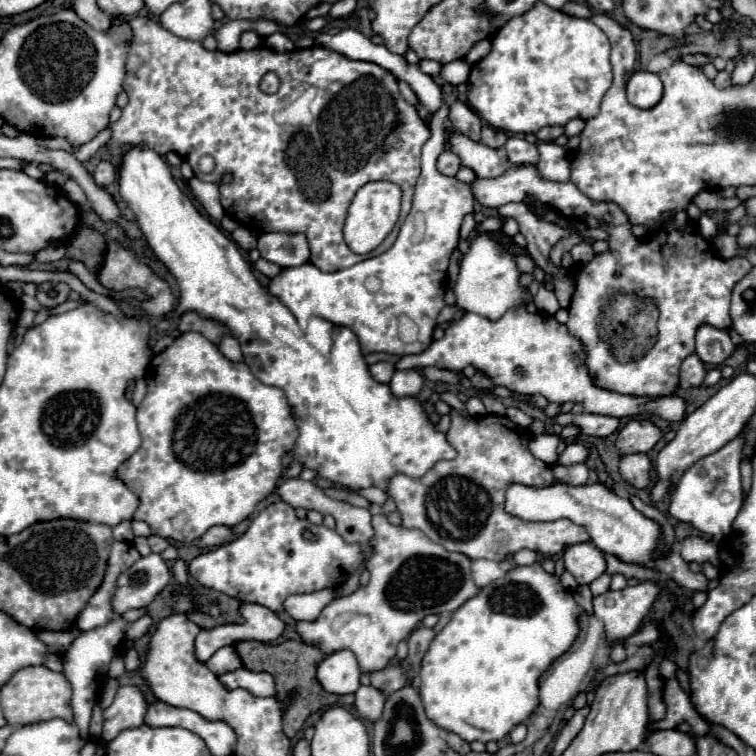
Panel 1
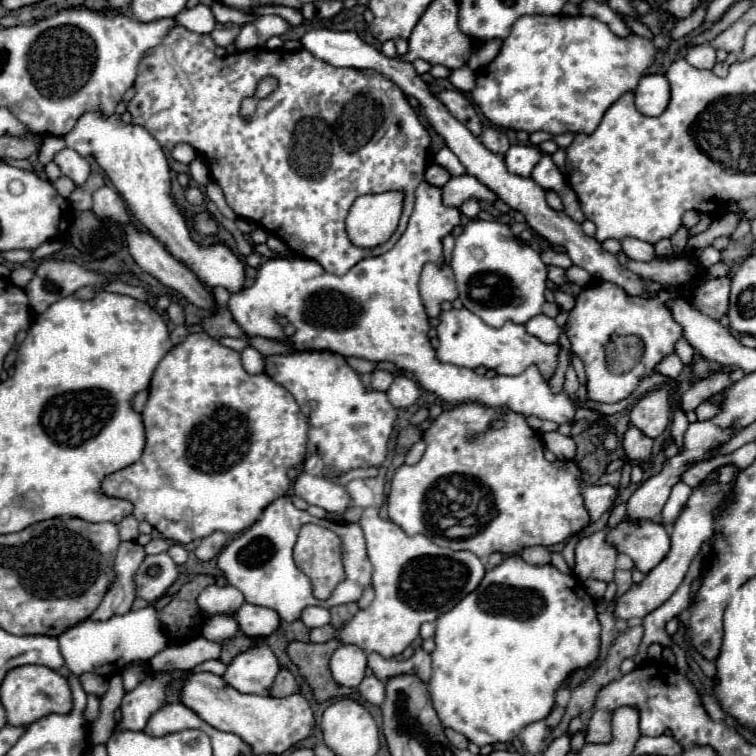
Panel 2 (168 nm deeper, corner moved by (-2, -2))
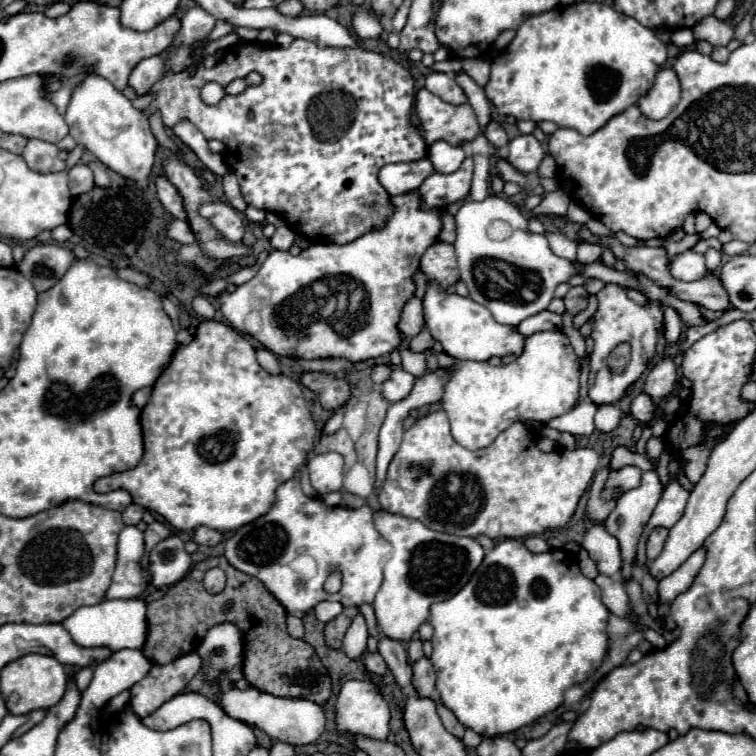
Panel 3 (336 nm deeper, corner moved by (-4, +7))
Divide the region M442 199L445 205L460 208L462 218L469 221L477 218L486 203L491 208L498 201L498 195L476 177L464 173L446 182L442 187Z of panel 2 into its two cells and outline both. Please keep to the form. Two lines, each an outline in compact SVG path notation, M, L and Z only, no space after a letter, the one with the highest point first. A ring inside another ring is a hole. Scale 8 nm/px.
M462 174L460 177L452 177L442 187L442 199L445 205L461 207L468 199L477 199L482 205L492 207L498 201L498 195L486 185L480 183L472 175Z
M468 199L464 204L461 205L460 212L462 218L466 221L477 218L478 213L483 209L483 205L477 199Z

